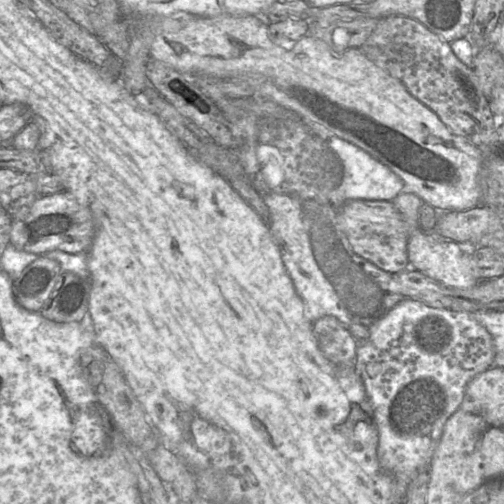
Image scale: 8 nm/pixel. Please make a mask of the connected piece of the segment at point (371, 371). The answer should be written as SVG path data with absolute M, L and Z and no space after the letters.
M405 298L393 307L383 318L369 327L369 338L365 341L358 342L355 370L364 384L367 396L373 408L379 433L377 449L378 461L380 467L393 477L395 493L400 501L404 500L408 486L418 472L429 469L431 459L441 439L444 425L448 418L456 412L461 405L467 384L473 377L492 367L494 357L495 348L491 335L472 317L471 313L434 308L412 298Z

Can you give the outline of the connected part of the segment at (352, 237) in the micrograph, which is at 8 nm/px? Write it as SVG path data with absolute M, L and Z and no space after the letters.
M352 200L338 212L338 224L347 236L353 251L389 273L409 268L408 242L413 229L392 201Z

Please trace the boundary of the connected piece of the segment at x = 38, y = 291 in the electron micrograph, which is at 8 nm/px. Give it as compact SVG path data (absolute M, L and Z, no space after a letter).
M46 256L38 257L22 271L16 279L12 279L16 301L29 311L39 312L56 289L60 276L61 267L57 261L49 259Z

